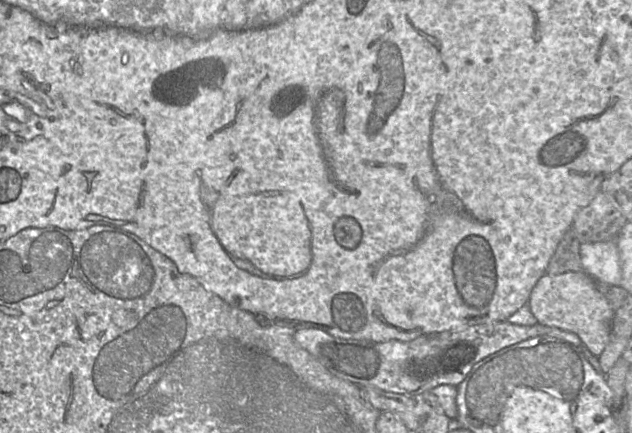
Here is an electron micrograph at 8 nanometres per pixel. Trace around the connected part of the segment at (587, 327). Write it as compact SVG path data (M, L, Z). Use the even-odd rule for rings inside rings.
M585 272L546 273L533 288L527 304L539 324L576 334L594 356L599 357L609 342L613 310Z

